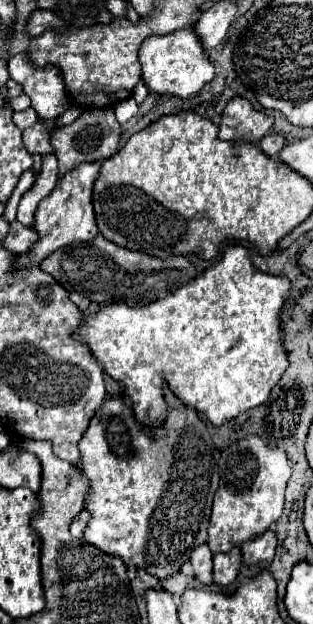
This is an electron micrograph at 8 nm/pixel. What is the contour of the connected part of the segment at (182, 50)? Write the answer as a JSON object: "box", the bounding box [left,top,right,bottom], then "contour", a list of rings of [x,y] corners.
{"box":[139,26,213,98],"contour":[[[193,26],[145,38],[139,48],[139,62],[145,86],[157,94],[175,94],[179,98],[189,98],[213,78],[213,64]]]}

